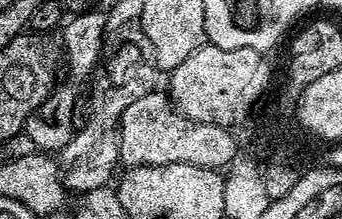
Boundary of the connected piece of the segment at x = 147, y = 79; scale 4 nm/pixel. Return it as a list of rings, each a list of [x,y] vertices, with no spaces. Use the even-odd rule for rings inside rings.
[[[143,35],[138,36],[138,41],[127,42],[122,47],[121,54],[110,59],[109,86],[106,87],[105,93],[94,95],[93,106],[89,109],[85,126],[82,129],[80,126],[74,132],[71,143],[59,150],[60,172],[70,194],[82,195],[108,186],[114,180],[121,156],[119,126],[123,111],[127,111],[127,107],[131,107],[135,99],[143,99],[145,93],[152,93],[158,88],[157,76],[159,70],[154,64],[153,48]]]

